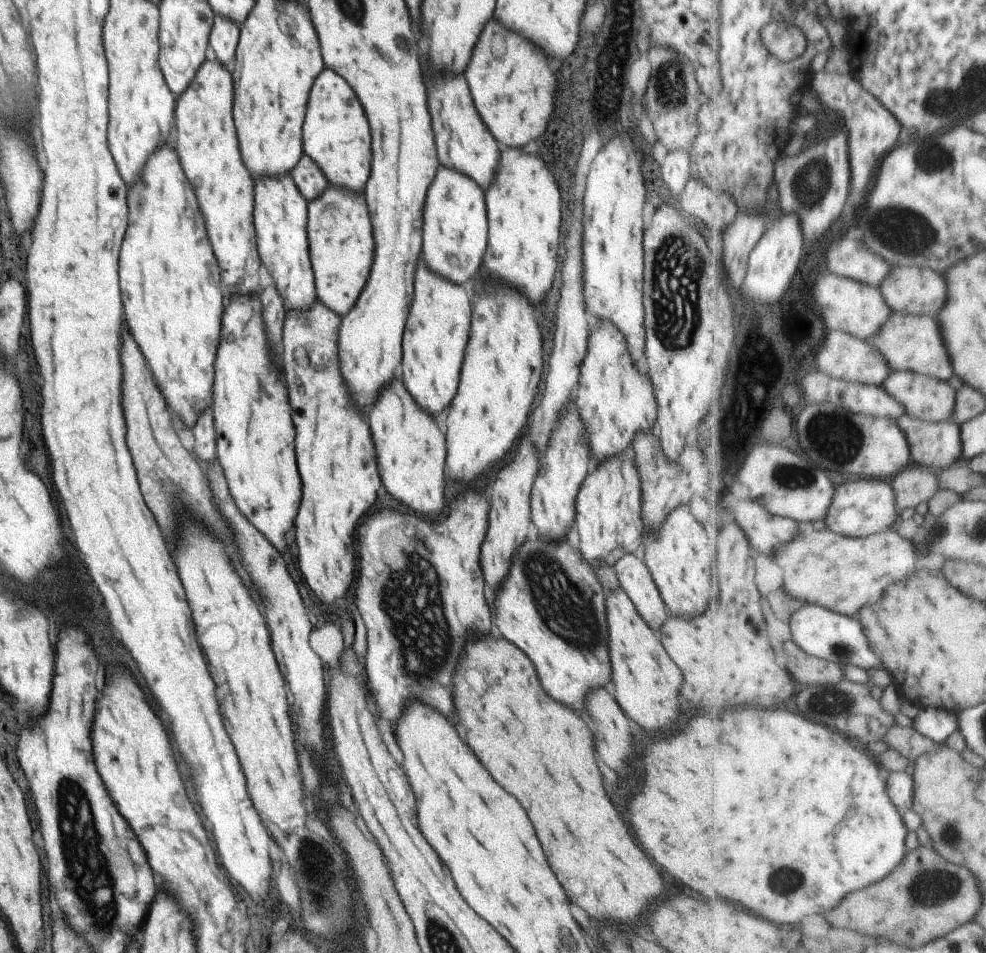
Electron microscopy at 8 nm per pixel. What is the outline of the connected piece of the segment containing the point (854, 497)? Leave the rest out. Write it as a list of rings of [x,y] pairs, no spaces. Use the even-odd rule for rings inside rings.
[[[863,477],[845,482],[837,488],[834,505],[825,518],[827,529],[848,537],[868,537],[889,530],[899,518],[896,490],[890,480]]]

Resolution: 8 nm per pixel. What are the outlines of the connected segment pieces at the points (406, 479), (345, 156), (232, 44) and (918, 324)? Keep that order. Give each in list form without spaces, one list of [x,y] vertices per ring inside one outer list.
[[[391,382],[389,390],[381,394],[377,406],[369,412],[369,432],[375,448],[377,474],[385,492],[409,508],[413,514],[433,518],[445,506],[443,480],[443,434],[435,422],[413,406],[409,394],[399,382]]]
[[[324,68],[313,80],[301,138],[303,154],[307,154],[317,164],[329,186],[345,188],[357,194],[363,192],[371,164],[369,126],[353,90],[332,70]]]
[[[213,16],[213,22],[209,31],[208,44],[213,50],[215,60],[221,66],[227,66],[234,57],[240,25],[237,22],[231,22],[229,18],[223,16]]]
[[[894,311],[891,318],[885,322],[885,326],[868,341],[877,352],[885,356],[892,371],[915,372],[944,381],[951,380],[951,376],[955,376],[955,368],[949,358],[949,350],[945,346],[941,324],[932,316]]]

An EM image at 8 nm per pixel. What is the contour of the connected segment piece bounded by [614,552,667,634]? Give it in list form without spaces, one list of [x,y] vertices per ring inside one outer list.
[[[639,552],[621,554],[614,564],[621,590],[627,594],[637,614],[656,634],[667,618],[667,610]]]

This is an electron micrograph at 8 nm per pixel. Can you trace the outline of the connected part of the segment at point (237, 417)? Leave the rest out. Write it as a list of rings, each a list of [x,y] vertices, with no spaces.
[[[259,294],[227,298],[227,306],[221,314],[221,342],[215,358],[215,382],[213,382],[213,428],[215,428],[216,456],[223,478],[227,482],[229,496],[241,516],[281,554],[285,544],[285,532],[293,528],[293,518],[301,500],[301,482],[293,458],[293,424],[289,420],[289,406],[285,400],[285,388],[279,380],[279,372],[271,368],[269,346],[265,338],[261,318]]]

